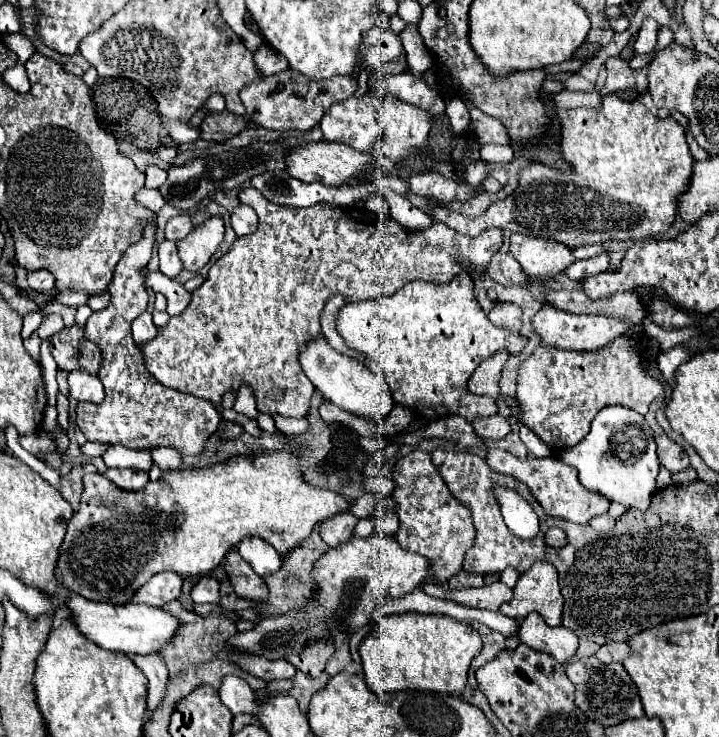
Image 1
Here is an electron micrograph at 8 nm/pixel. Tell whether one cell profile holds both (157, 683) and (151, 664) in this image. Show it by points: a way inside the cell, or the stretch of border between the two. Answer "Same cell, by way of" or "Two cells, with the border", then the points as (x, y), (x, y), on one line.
Same cell, by way of (154, 679)

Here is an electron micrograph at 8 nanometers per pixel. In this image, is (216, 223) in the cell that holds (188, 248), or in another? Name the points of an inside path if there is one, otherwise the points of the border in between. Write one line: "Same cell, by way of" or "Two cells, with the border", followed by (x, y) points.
Same cell, by way of (206, 237)

